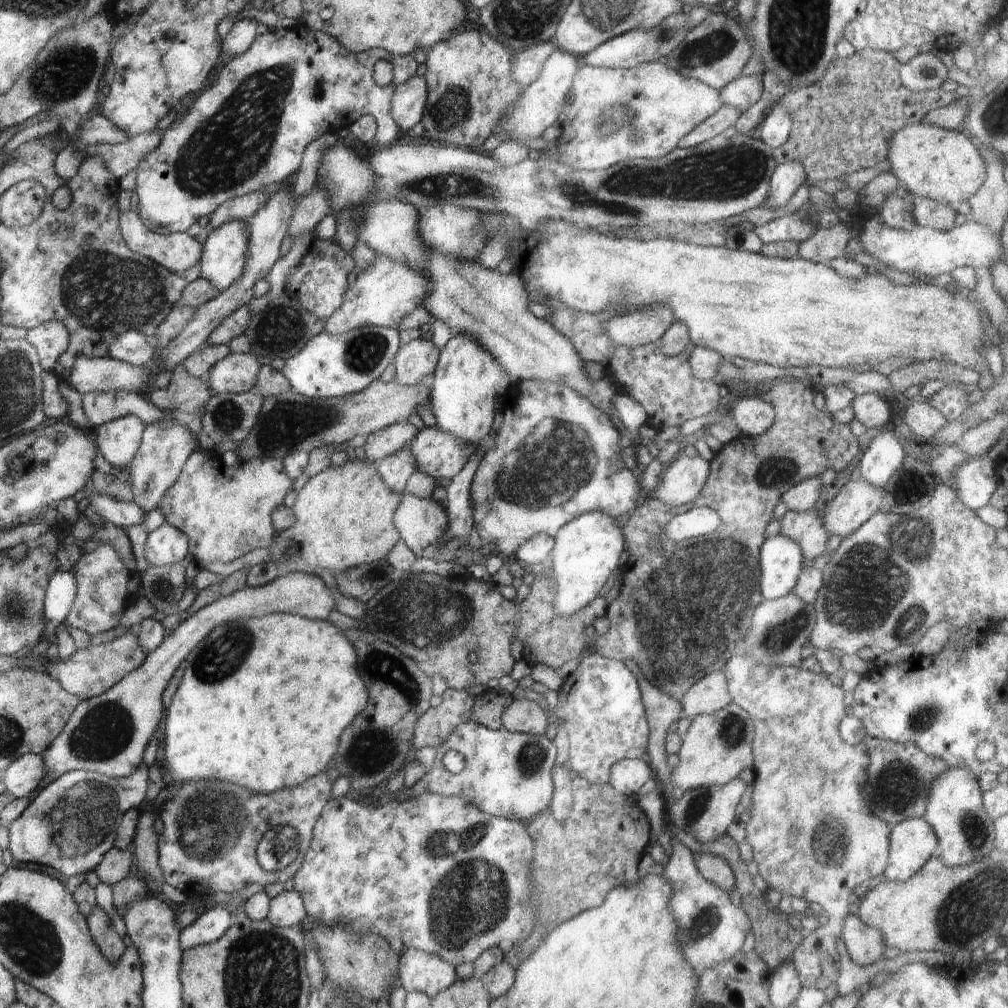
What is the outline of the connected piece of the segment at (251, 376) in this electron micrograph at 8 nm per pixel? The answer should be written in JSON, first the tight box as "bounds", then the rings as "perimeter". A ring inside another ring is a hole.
{"bounds":[208,353,260,394],"perimeter":[[[228,353],[211,368],[208,382],[212,394],[240,394],[252,390],[260,367],[254,354]]]}

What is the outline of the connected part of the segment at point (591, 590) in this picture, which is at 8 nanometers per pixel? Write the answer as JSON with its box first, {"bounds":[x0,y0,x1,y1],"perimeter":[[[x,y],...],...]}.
{"bounds":[550,510,625,617],"perimeter":[[[591,510],[567,522],[553,539],[555,545],[550,554],[550,575],[555,582],[553,609],[559,617],[570,617],[598,596],[612,570],[619,566],[618,560],[624,552],[625,538],[614,517],[599,510]]]}

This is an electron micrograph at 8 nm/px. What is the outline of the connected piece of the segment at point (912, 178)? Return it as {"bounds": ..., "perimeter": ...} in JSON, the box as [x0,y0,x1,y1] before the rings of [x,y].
{"bounds":[887,121,985,211],"perimeter":[[[928,121],[903,126],[897,130],[887,142],[887,158],[890,163],[890,172],[899,180],[914,198],[916,196],[932,199],[936,202],[950,205],[955,211],[964,201],[969,201],[985,179],[985,162],[978,148],[963,132],[963,130],[948,130],[931,125]]]}

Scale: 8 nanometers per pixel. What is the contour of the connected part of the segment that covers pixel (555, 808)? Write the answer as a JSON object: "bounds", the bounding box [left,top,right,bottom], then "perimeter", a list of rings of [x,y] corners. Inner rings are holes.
{"bounds":[550,765,573,821],"perimeter":[[[554,765],[552,769],[553,797],[551,798],[550,813],[559,821],[566,820],[572,810],[573,796],[571,779],[567,765]]]}

